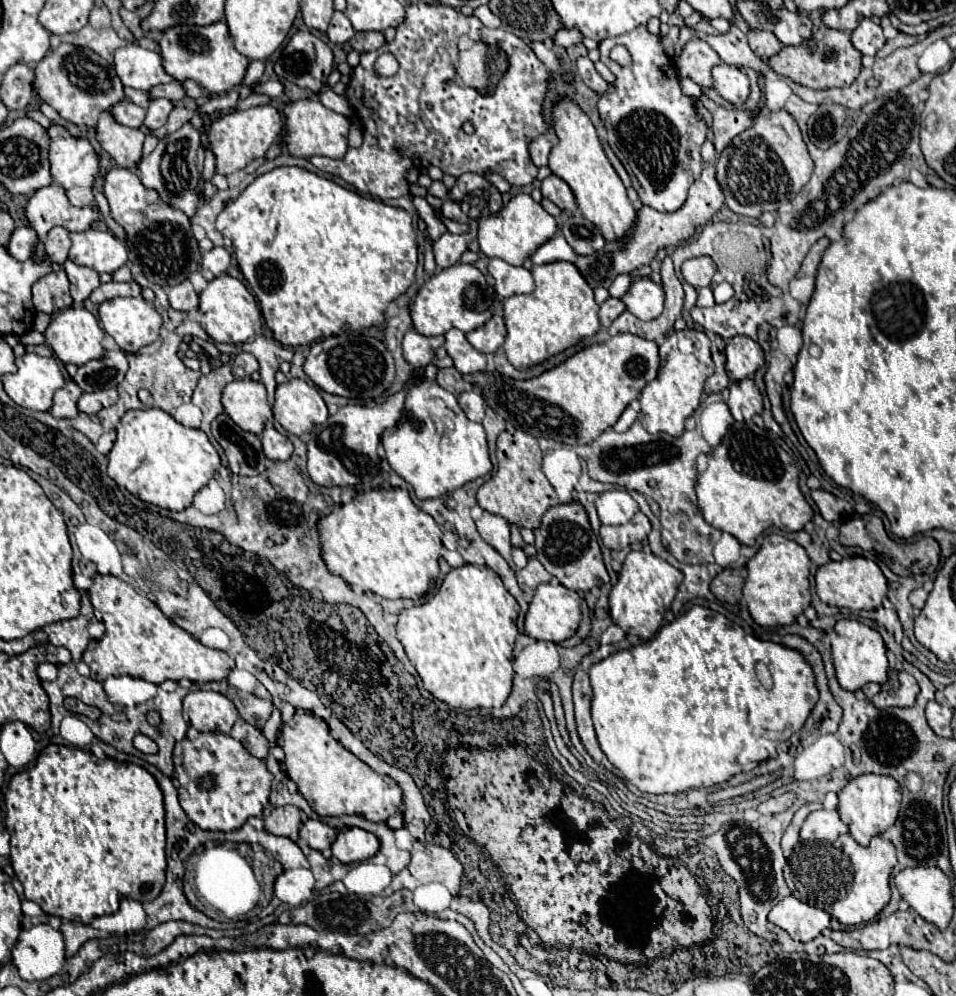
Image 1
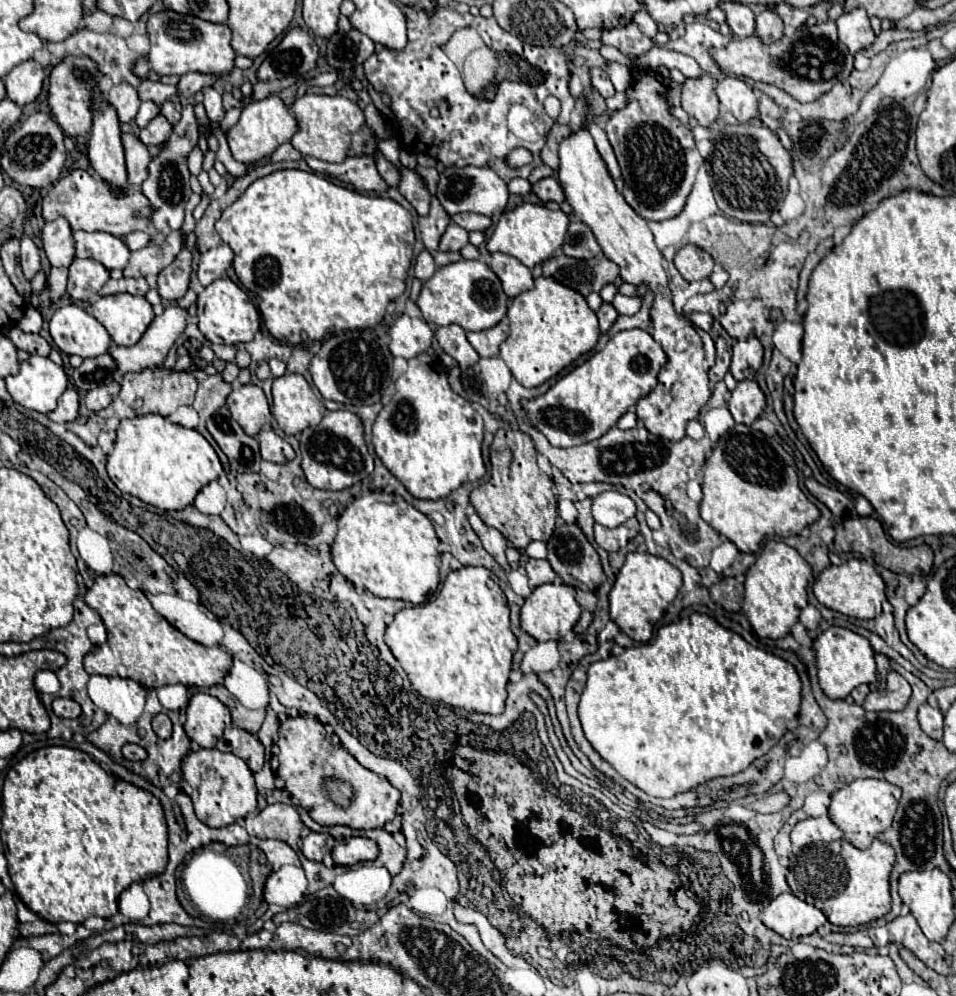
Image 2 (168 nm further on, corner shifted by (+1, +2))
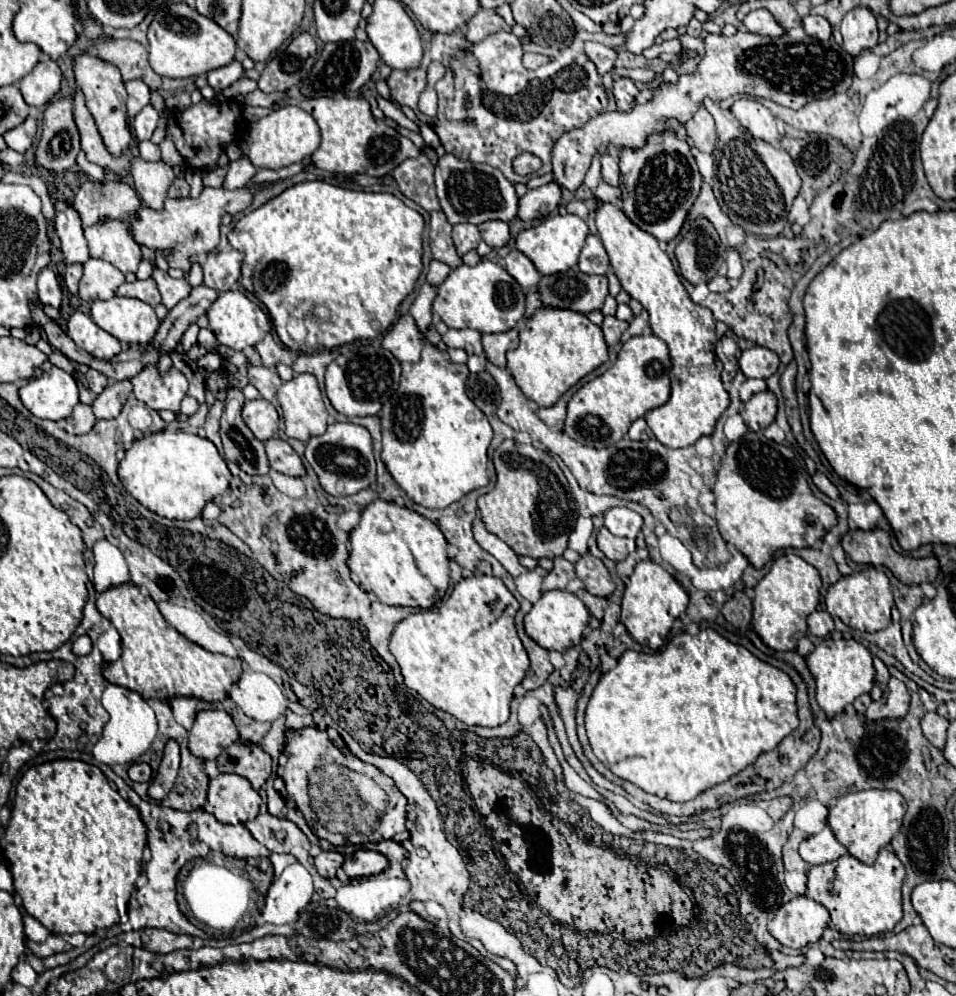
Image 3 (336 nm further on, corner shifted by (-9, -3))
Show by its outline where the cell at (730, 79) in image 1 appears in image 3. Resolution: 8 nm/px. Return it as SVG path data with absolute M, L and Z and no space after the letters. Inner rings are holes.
M738 99L732 105L732 113L752 137L764 139L770 145L780 143L782 135L776 129L774 115L762 103L758 103L754 99Z

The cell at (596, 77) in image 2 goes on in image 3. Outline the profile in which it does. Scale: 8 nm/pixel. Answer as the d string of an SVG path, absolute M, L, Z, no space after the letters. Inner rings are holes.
M626 77L618 79L614 83L612 91L614 91L614 97L616 97L616 103L618 103L620 111L630 111L634 107L634 99L638 95L638 87L630 79L626 79Z

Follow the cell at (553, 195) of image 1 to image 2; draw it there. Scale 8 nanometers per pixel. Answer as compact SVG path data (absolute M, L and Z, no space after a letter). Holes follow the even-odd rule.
M552 176L538 180L538 182L532 186L532 192L536 192L542 202L548 202L548 200L554 200L554 202L558 202L558 204L564 202L564 190L562 190L562 186L558 184L558 180L552 178Z

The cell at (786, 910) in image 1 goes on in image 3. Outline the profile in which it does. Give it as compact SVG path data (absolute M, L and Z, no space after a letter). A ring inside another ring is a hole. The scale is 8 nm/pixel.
M800 895L778 909L776 917L768 923L768 931L782 945L802 949L810 943L816 943L828 923L828 911L820 903Z

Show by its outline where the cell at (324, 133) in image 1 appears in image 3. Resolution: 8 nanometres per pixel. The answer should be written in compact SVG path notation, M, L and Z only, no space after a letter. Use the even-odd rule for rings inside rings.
M304 99L300 103L304 111L308 111L320 131L322 131L322 143L312 153L312 161L318 169L330 171L330 173L368 173L370 177L384 177L394 171L402 161L410 157L418 157L420 149L404 135L400 135L396 129L388 127L382 119L376 119L370 111L370 105L366 99Z

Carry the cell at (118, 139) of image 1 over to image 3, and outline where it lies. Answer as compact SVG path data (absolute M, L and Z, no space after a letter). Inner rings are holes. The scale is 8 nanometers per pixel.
M134 157L130 173L142 203L156 211L164 209L168 187L172 185L172 179L176 179L172 167L166 165L164 161L150 163L150 161L142 161L140 157Z

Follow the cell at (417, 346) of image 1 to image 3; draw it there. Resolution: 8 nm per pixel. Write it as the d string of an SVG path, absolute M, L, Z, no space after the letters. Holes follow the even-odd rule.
M402 315L382 339L382 347L388 349L398 361L412 361L420 359L420 351L424 347L424 337L418 331L412 315Z

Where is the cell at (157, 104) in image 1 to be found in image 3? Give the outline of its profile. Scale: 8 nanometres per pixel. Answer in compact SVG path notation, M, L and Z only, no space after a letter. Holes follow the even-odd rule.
M146 105L146 107L134 117L134 121L132 121L132 129L134 129L134 133L136 133L136 139L138 139L138 141L150 139L152 133L154 133L154 129L156 129L156 125L158 125L158 119L160 119L158 111L156 111L152 105Z

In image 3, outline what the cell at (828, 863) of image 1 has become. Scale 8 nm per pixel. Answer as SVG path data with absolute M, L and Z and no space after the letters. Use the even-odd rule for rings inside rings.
M886 847L878 853L876 863L872 865L858 861L852 855L844 855L832 863L810 867L806 897L812 897L816 903L828 909L836 931L844 935L870 937L892 931L894 925L902 919L900 889L904 875L904 865Z

